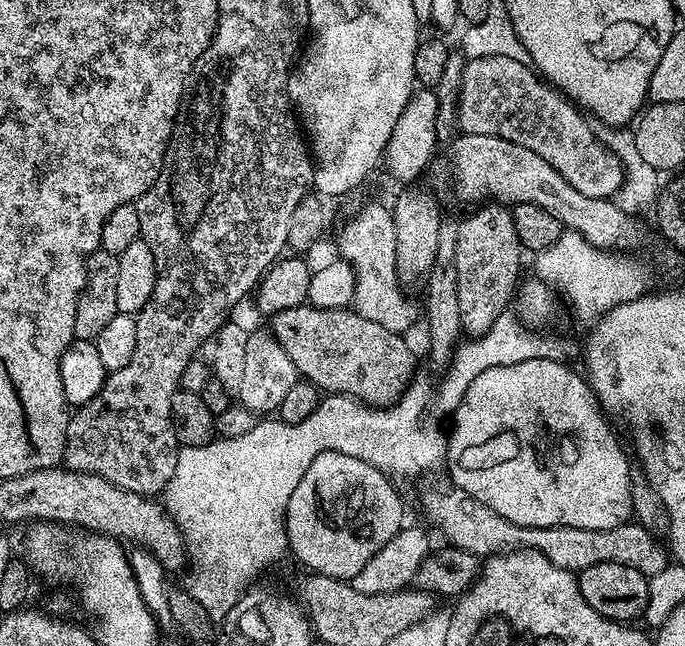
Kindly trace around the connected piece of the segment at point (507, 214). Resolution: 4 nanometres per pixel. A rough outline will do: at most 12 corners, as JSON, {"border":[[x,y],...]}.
{"border":[[511,207],[458,223],[460,327],[485,336],[518,291]]}

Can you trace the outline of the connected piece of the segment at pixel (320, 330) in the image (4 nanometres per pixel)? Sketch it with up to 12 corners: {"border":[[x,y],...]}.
{"border":[[306,303],[272,337],[321,393],[391,408],[417,375],[405,337]]}

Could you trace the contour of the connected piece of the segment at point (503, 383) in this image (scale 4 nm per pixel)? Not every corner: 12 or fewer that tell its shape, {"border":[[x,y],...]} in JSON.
{"border":[[564,360],[482,370],[446,472],[506,522],[614,530],[628,456]]}

